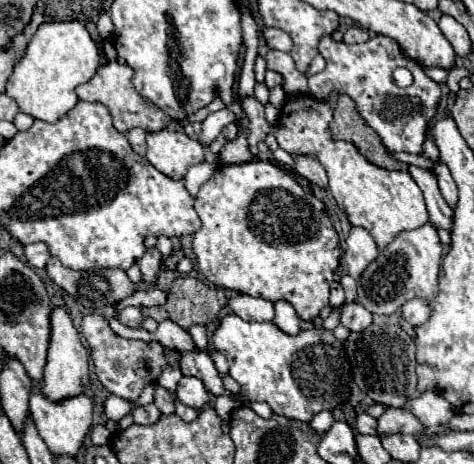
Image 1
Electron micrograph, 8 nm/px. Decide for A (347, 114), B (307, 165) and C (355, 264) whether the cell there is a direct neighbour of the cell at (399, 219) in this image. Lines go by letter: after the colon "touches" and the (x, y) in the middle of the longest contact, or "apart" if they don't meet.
A: touches (356, 145)
B: touches (319, 163)
C: touches (369, 235)

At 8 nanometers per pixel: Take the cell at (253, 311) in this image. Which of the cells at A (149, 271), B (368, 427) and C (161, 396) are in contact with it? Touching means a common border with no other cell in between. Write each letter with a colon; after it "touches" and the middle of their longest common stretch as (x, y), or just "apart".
A: apart
B: apart
C: apart

